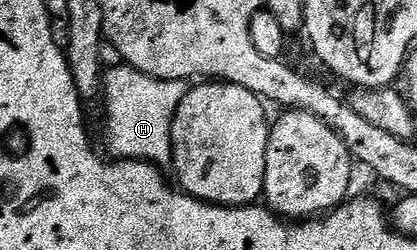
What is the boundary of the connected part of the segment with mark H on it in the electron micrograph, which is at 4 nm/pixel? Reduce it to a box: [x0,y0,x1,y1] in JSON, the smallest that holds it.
[102,64,186,168]

